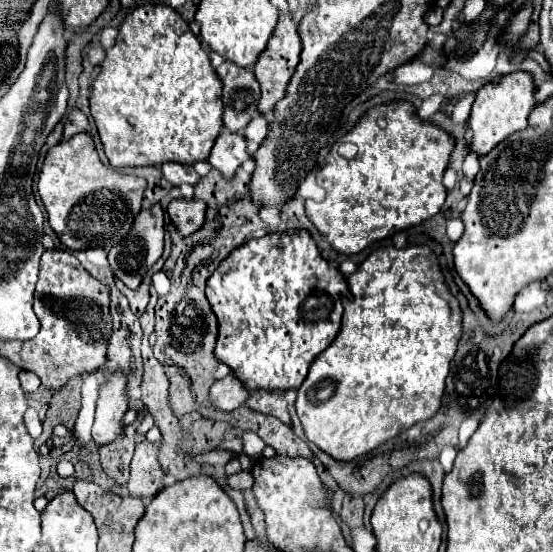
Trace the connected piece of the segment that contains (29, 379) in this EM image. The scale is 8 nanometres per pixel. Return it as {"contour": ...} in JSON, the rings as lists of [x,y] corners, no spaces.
{"contour":[[[21,371],[19,379],[21,379],[21,387],[23,387],[25,393],[35,393],[39,389],[39,385],[41,385],[39,377],[35,373],[29,373],[29,371]]]}

